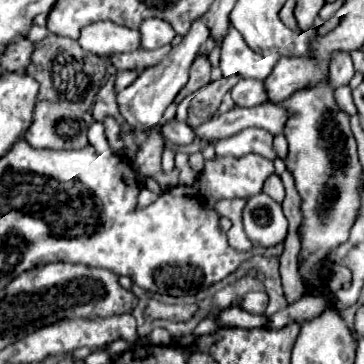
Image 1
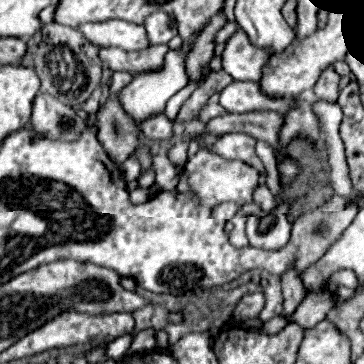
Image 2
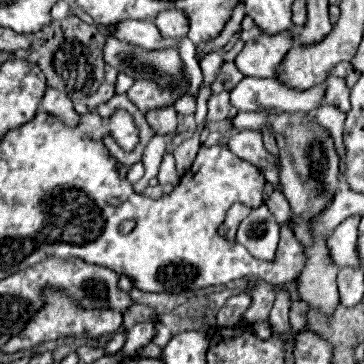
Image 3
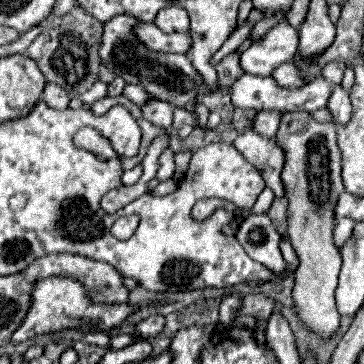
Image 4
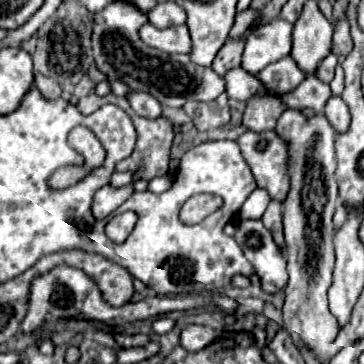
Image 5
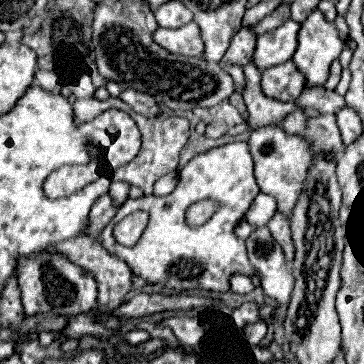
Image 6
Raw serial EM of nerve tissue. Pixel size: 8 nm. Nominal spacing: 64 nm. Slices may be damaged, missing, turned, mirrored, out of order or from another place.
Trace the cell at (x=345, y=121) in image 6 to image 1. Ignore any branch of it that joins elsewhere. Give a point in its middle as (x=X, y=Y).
(x=342, y=71)

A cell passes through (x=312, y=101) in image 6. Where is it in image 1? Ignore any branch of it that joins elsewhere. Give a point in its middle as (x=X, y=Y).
(x=249, y=94)

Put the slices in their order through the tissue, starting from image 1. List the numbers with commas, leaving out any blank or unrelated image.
1, 2, 3, 4, 5, 6

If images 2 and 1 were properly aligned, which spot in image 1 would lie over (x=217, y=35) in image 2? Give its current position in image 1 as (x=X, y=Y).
(x=218, y=37)

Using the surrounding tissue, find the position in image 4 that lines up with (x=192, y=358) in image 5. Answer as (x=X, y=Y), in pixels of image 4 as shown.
(x=187, y=356)

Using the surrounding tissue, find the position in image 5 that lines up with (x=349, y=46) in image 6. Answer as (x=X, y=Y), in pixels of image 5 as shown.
(x=344, y=44)

